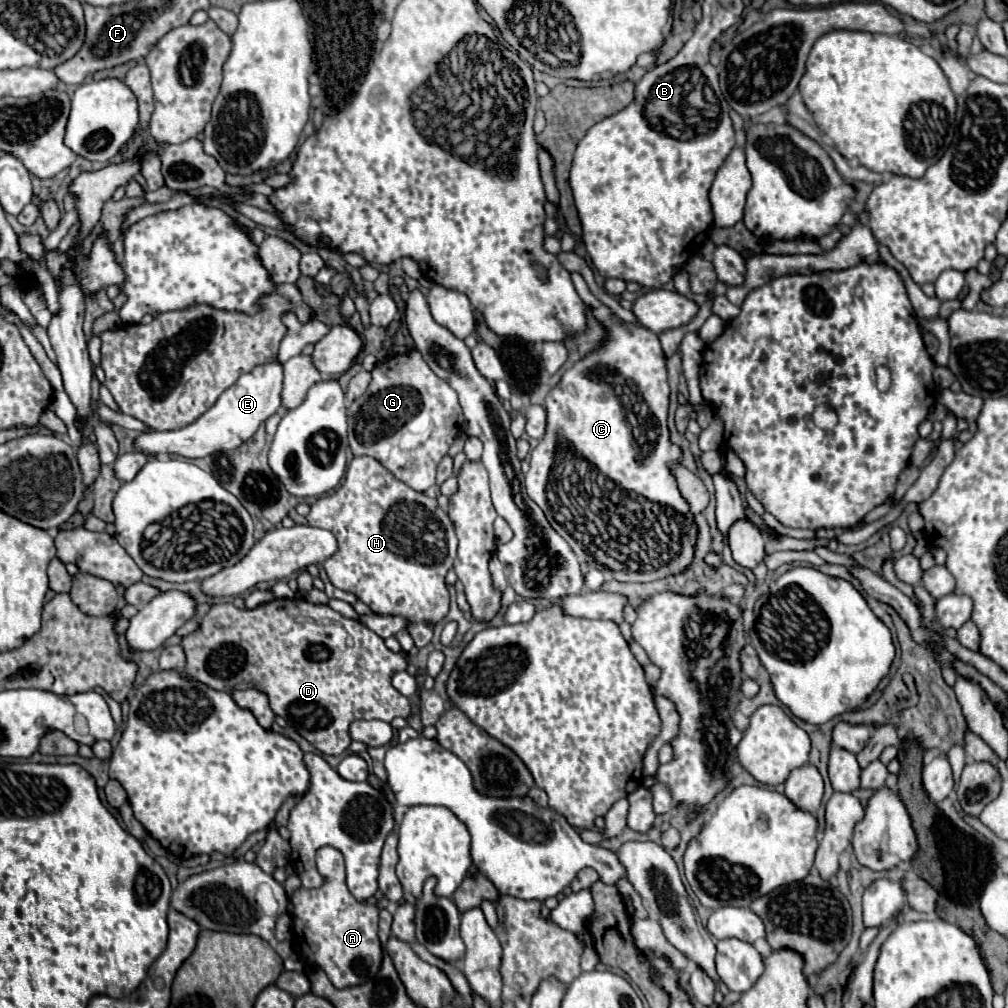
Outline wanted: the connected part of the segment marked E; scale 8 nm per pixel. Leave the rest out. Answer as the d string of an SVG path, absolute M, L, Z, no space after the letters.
M277 361L271 365L255 367L251 373L245 373L239 377L239 381L227 389L217 403L203 413L195 423L175 429L175 431L145 431L139 433L133 439L133 451L143 455L181 455L187 459L207 457L213 453L237 449L243 441L253 437L253 433L259 429L261 423L267 421L267 417L281 411L281 381L283 381L283 369Z

